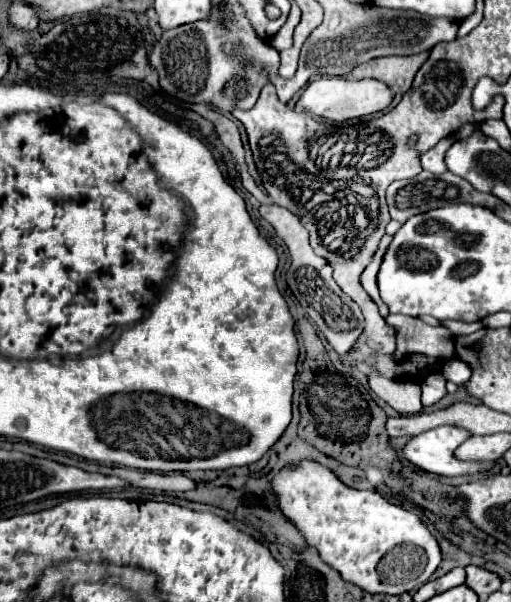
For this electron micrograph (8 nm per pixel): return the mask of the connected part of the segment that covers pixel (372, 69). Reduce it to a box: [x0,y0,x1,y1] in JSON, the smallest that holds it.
[351,51,429,93]

